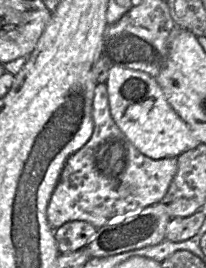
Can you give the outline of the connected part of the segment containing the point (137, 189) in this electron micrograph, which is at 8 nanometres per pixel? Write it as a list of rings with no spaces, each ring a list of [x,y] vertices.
[[[106,83],[98,84],[95,89],[92,117],[94,129],[90,139],[67,159],[50,198],[47,207],[47,219],[53,229],[74,220],[87,221],[99,228],[117,216],[157,204],[166,194],[176,175],[177,158],[149,158],[140,153],[119,129],[111,116]]]

